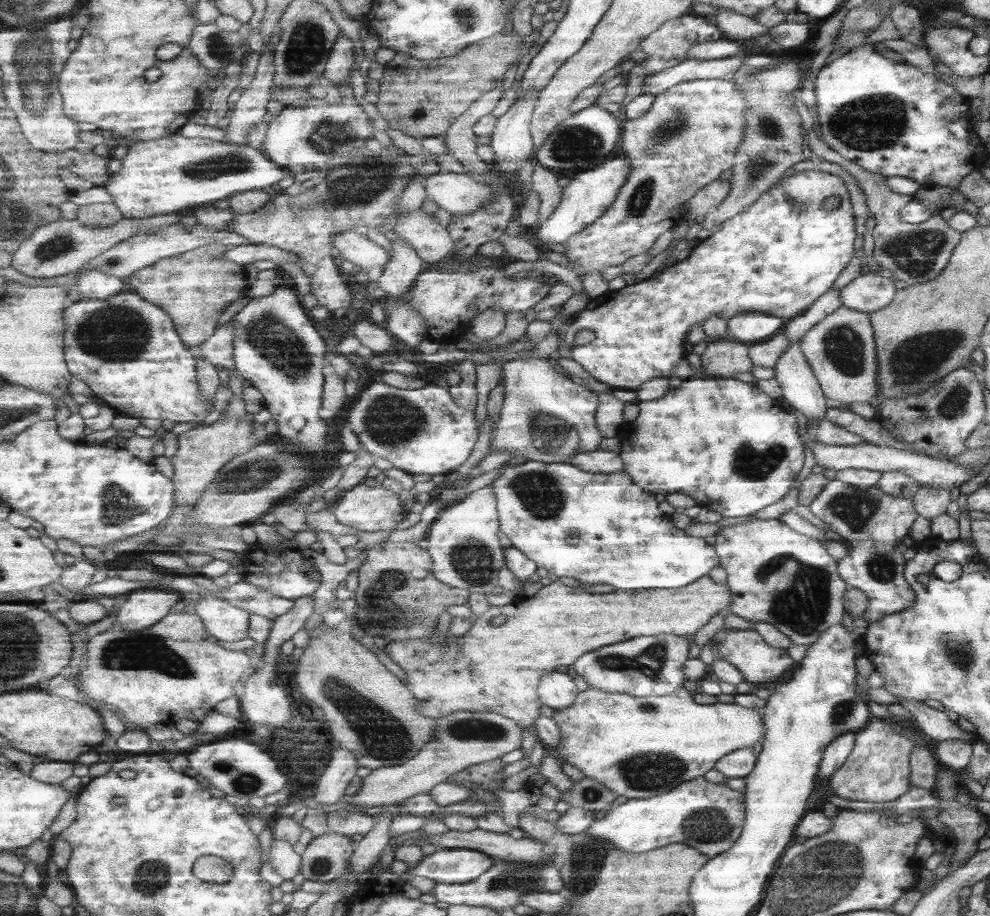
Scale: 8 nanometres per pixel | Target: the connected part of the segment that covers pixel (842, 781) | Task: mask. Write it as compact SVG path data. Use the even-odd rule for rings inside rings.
M871 716L864 728L854 734L854 741L843 764L829 777L828 784L833 796L849 800L849 802L889 802L899 798L910 789L910 770L908 756L915 741L895 733L888 725L888 719Z

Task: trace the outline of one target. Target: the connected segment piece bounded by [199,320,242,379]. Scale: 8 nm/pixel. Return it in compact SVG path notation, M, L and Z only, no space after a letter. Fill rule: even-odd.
M230 320L221 325L216 333L213 334L213 337L210 337L200 345L199 355L217 366L232 370L241 379L241 375L236 370L234 359L235 329L235 321Z

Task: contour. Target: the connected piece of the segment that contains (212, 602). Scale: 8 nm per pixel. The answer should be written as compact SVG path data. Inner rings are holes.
M211 595L200 597L197 602L195 614L216 640L237 642L247 637L251 620L249 612Z

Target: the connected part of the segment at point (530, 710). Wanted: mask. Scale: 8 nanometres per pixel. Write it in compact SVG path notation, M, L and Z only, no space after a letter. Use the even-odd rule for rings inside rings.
M709 576L673 590L648 589L629 594L591 594L553 581L531 598L519 596L512 604L493 607L479 615L467 636L453 636L448 631L447 647L441 645L443 637L438 637L436 632L428 640L396 640L387 644L384 651L406 675L403 684L418 698L418 709L424 715L439 719L459 711L488 712L512 718L523 728L532 729L534 722L543 716L544 703L540 699L539 686L545 675L556 672L559 666L572 667L588 652L631 638L658 634L693 635L711 616L719 611L727 612L729 598L727 586L713 582Z

